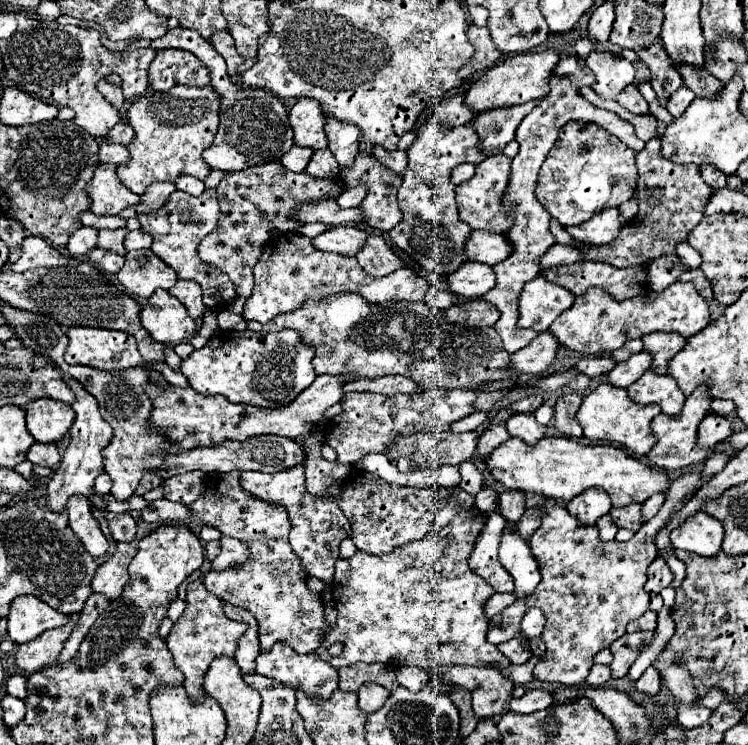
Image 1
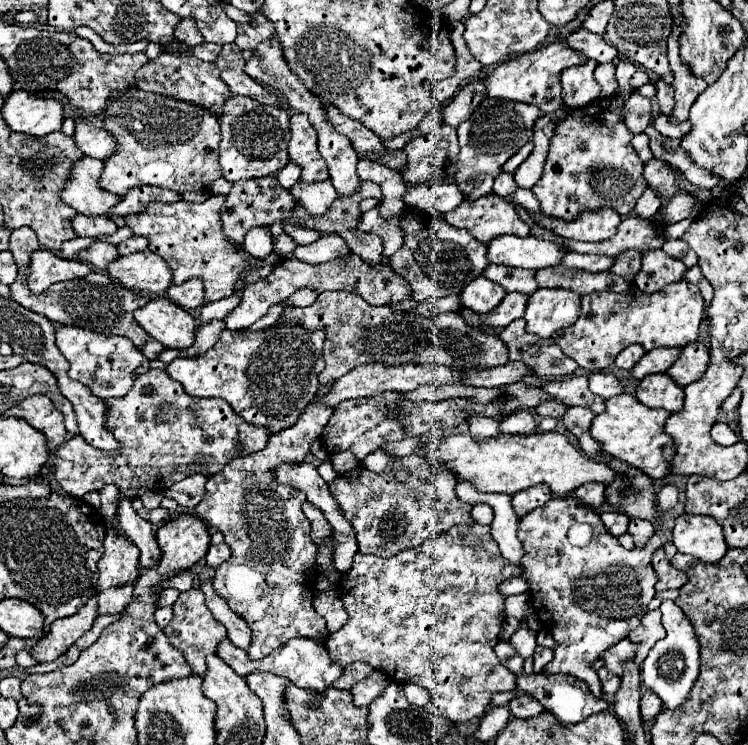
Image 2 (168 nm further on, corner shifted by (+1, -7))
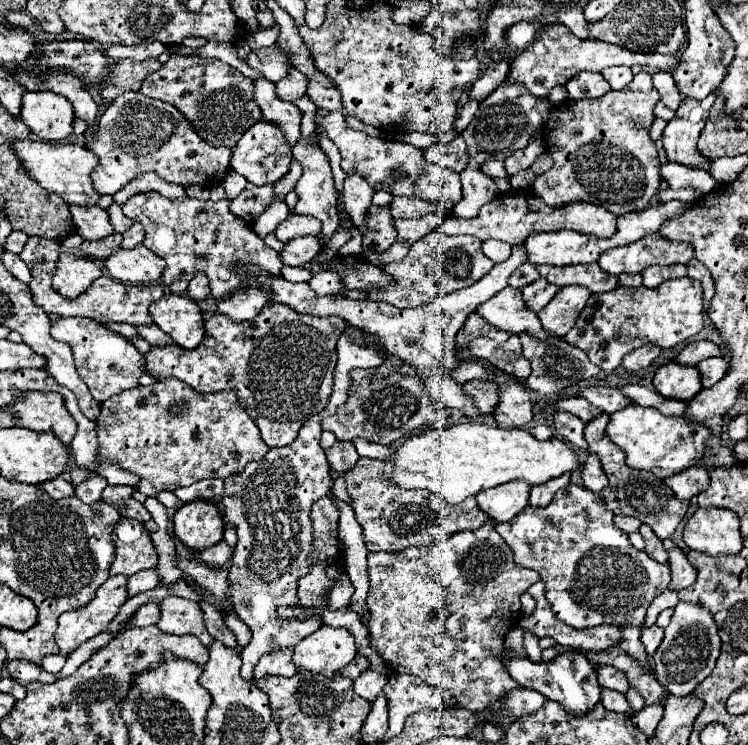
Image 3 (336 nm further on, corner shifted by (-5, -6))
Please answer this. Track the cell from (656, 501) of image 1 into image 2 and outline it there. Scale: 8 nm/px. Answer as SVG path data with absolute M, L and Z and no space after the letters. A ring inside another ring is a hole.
M664 486L656 496L658 512L666 512L666 510L674 508L676 502L678 502L678 490L674 486Z

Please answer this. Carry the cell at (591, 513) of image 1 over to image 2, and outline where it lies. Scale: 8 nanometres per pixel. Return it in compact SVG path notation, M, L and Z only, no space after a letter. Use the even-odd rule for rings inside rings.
M584 484L582 488L578 488L574 492L574 496L588 508L592 510L600 510L606 504L604 498L604 486L602 484Z

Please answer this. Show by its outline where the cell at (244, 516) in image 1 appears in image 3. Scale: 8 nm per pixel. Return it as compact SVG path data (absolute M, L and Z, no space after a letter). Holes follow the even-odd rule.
M346 333L340 335L336 349L338 365L334 371L334 391L322 415L308 419L294 443L282 449L270 449L262 461L248 463L242 473L224 479L224 495L218 507L224 515L224 521L232 523L238 531L238 543L232 553L232 569L228 575L232 587L232 603L238 617L252 631L252 641L240 651L244 661L240 675L246 681L254 679L254 667L260 657L266 655L266 651L294 647L300 643L300 639L308 637L322 625L322 619L306 619L306 623L282 623L282 619L276 617L276 609L280 605L298 603L298 579L306 573L306 567L310 567L310 507L334 485L326 455L320 447L320 421L328 415L334 415L336 409L346 401L352 369L374 369L380 367L386 359L386 353L378 351L374 343L354 343Z

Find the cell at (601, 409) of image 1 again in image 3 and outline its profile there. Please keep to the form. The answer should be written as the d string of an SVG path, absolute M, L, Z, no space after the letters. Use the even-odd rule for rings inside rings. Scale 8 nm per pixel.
M628 405L610 415L608 435L618 447L622 447L626 463L632 469L646 469L658 479L666 479L700 463L706 453L706 439L712 437L712 431L696 421L686 421L684 417L664 417L650 407Z

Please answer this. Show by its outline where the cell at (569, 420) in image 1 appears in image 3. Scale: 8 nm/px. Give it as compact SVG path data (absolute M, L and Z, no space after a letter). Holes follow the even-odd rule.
M602 413L598 415L598 419L592 419L586 429L584 429L584 437L590 445L590 453L596 453L600 459L602 459L602 465L604 465L604 471L608 475L608 487L602 489L600 497L602 501L606 503L606 507L610 507L610 511L614 515L630 515L630 517L636 517L640 519L642 523L650 525L652 531L660 537L660 539L666 539L670 537L678 523L684 519L686 511L688 511L688 505L690 501L680 501L674 497L672 489L666 487L666 483L654 475L650 475L648 471L638 471L638 469L632 469L626 465L624 461L624 455L622 455L622 449L618 445L614 445L610 441L610 437L606 435L606 425L610 423L610 415L608 413Z

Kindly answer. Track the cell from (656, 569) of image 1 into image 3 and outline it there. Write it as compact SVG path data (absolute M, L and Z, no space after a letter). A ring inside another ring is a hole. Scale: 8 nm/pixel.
M664 539L664 547L668 547L670 555L670 571L672 571L672 581L668 589L680 591L684 587L690 587L696 581L696 569L690 565L688 557L676 547L672 539Z

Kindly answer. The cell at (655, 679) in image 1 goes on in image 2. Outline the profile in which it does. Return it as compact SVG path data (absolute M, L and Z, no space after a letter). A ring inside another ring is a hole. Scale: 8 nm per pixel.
M646 690L642 696L642 702L640 702L640 712L642 712L644 720L656 718L662 712L662 700L656 694L652 694L650 690Z

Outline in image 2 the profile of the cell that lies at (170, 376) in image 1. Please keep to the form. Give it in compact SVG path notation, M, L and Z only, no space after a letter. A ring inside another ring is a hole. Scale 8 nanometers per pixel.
M60 326L56 330L56 344L70 362L70 378L88 386L98 398L124 396L132 388L134 380L150 370L150 360L122 336L96 334L78 326Z

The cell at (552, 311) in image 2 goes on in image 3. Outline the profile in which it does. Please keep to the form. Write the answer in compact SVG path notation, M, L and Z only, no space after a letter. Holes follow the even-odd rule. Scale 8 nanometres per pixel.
M570 285L560 289L558 295L538 313L544 331L564 337L578 321L580 311L584 309L588 297L590 291L580 285Z

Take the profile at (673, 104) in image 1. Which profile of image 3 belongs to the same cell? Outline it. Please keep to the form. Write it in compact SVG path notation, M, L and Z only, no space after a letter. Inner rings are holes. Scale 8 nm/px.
M656 73L652 75L652 81L654 81L654 87L658 89L660 93L660 101L668 107L668 109L678 109L680 105L680 95L678 95L678 87L672 79L672 73Z

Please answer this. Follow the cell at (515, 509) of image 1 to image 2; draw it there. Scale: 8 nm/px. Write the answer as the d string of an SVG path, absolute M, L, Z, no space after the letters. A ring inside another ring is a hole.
M538 484L538 486L526 488L524 492L516 492L516 496L512 496L512 508L514 508L516 516L522 518L522 516L526 516L526 512L530 512L538 506L544 506L550 498L552 496L550 496L548 488L544 488L544 484Z

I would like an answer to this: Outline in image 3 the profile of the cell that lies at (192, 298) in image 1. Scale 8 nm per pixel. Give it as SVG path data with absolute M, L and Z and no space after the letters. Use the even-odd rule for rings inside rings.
M196 273L194 279L190 281L190 287L188 287L188 297L200 301L200 299L206 299L210 295L210 287L208 287L208 277L204 273Z

